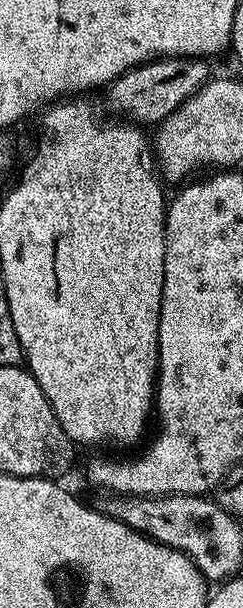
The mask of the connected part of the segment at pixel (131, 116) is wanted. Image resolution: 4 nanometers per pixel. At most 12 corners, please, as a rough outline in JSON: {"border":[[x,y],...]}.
{"border":[[205,59],[150,60],[111,80],[106,104],[166,120],[211,79]]}

